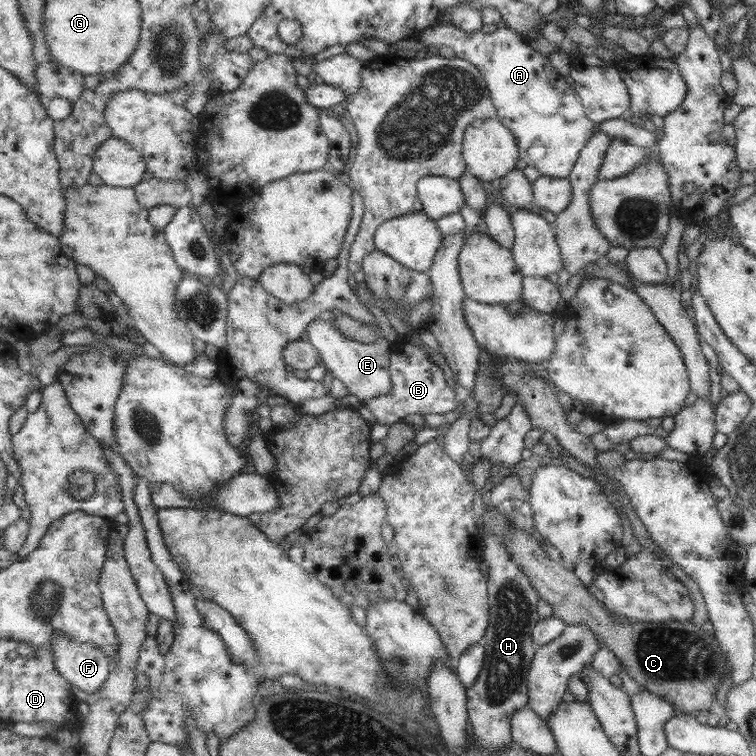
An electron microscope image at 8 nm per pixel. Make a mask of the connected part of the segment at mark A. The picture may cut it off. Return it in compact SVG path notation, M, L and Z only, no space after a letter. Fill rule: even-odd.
M438 25L428 28L423 33L422 41L430 49L449 46L454 50L456 57L466 59L481 70L490 90L490 98L497 106L497 119L509 127L516 138L521 166L534 167L544 176L563 179L570 176L580 151L594 134L595 122L586 116L584 106L573 87L554 69L547 56L530 47L524 38L504 25L500 25L491 34L482 31L470 33L452 25Z

